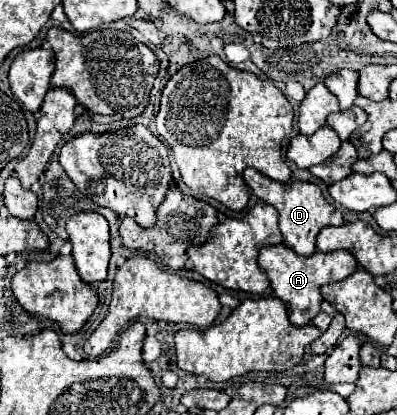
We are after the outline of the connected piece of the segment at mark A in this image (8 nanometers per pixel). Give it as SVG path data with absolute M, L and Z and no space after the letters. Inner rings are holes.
M273 245L273 247L263 247L257 257L259 267L265 271L273 295L279 297L289 313L289 321L295 327L305 327L309 325L315 315L319 313L319 305L323 301L319 289L325 283L335 283L341 279L347 279L353 271L357 271L357 261L349 251L333 251L333 253L315 253L311 257L299 257L289 249L287 245Z

